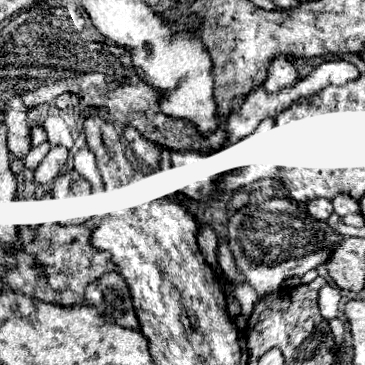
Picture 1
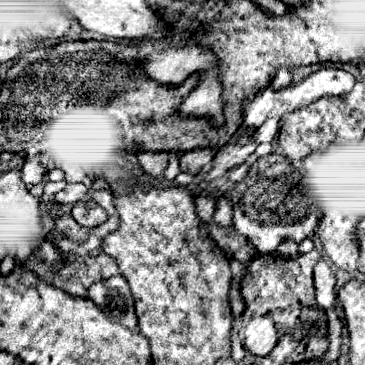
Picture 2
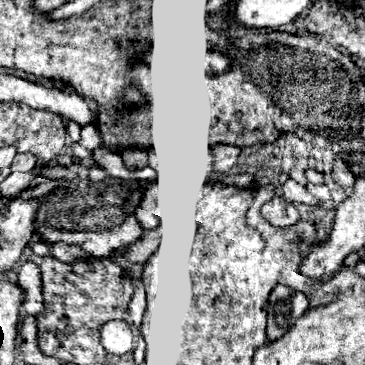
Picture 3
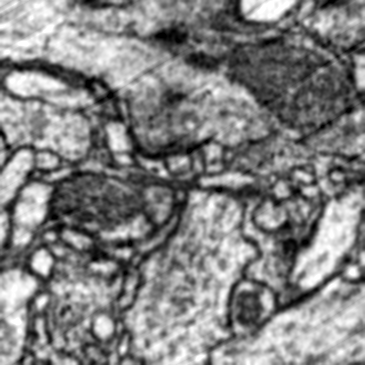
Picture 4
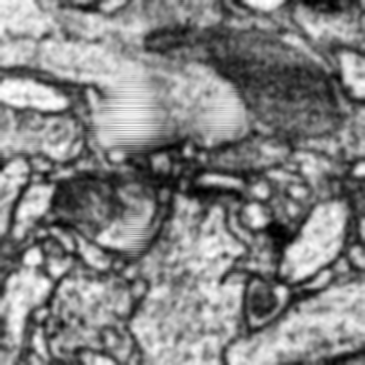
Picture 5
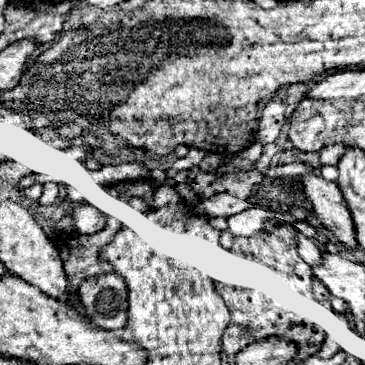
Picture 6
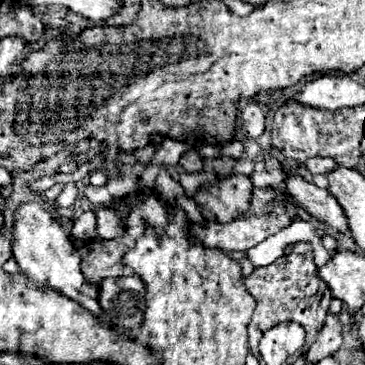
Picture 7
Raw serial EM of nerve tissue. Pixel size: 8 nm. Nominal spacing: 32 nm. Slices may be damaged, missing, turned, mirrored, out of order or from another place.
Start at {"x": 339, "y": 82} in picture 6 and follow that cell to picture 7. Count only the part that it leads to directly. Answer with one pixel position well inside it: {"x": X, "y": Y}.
{"x": 334, "y": 92}

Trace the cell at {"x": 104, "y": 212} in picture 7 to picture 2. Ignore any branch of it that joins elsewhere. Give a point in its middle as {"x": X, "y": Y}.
{"x": 87, "y": 213}

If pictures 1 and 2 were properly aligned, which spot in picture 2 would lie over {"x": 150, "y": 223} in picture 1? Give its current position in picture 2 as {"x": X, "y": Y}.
{"x": 145, "y": 208}

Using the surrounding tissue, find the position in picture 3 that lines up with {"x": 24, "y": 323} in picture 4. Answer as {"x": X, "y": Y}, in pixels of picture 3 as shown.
{"x": 13, "y": 328}

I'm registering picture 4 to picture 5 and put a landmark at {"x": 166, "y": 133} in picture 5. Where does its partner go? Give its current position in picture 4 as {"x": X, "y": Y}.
{"x": 185, "y": 137}

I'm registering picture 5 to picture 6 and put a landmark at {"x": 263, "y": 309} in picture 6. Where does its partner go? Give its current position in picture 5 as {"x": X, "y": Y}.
{"x": 95, "y": 316}

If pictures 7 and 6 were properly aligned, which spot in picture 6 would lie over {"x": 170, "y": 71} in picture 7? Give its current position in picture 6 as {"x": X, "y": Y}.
{"x": 188, "y": 61}

